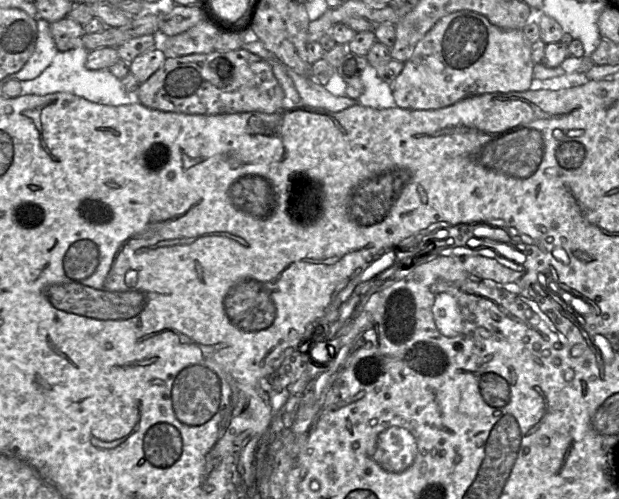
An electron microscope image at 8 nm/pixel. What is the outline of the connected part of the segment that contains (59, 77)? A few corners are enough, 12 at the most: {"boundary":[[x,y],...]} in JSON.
{"boundary":[[58,51],[21,95],[71,93],[94,103],[140,103],[107,68],[89,70],[90,51]]}

